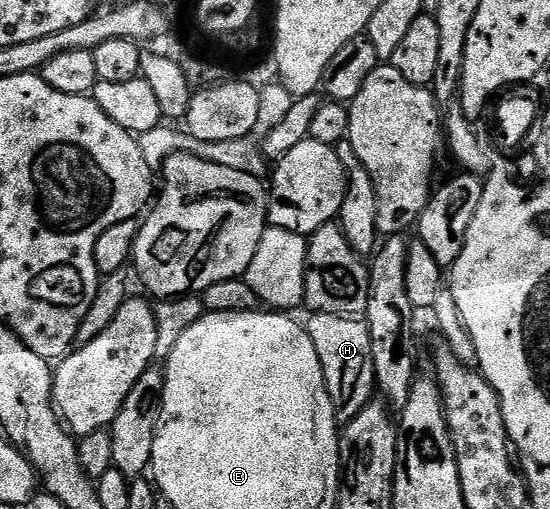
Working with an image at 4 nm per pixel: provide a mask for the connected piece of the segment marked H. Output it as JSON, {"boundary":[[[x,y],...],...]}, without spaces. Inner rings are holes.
{"boundary":[[[347,314],[308,315],[307,329],[315,352],[319,352],[319,364],[327,384],[327,392],[333,401],[338,419],[347,423],[359,413],[368,402],[375,398],[375,381],[373,375],[371,336],[368,324],[357,316]]]}

